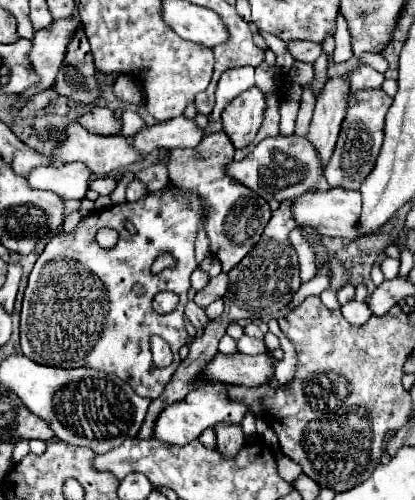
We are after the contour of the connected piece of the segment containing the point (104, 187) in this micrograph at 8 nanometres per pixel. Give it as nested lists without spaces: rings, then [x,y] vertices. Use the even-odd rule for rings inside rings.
[[[112,174],[112,176],[106,176],[106,178],[98,178],[98,180],[94,180],[90,188],[96,190],[100,196],[110,196],[110,194],[114,192],[116,184],[118,184],[118,180],[116,180],[116,176]]]

